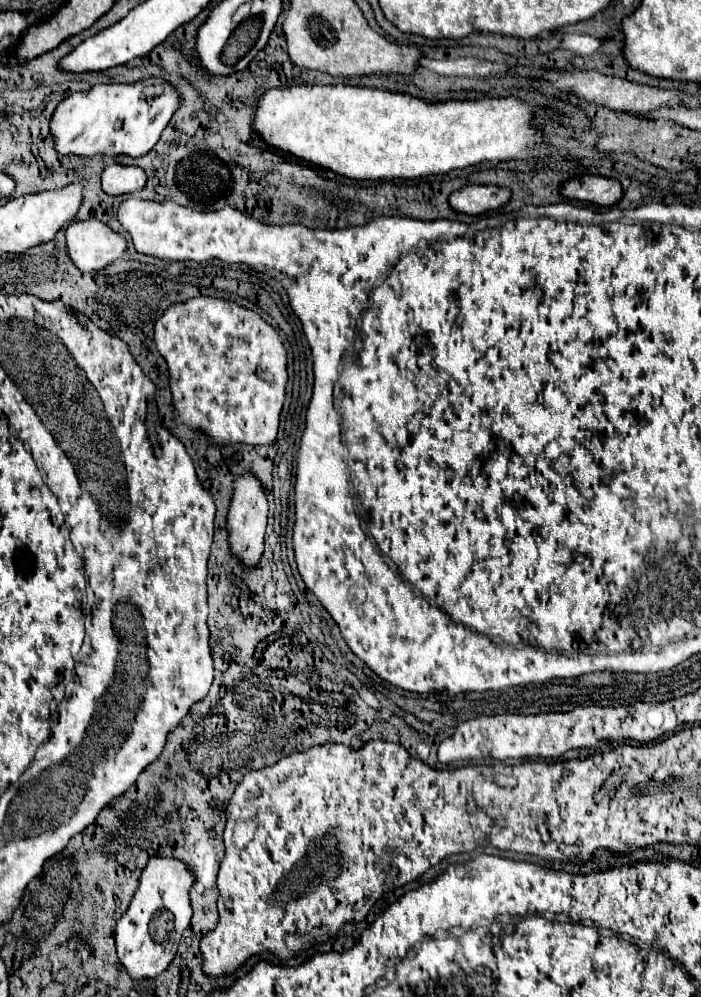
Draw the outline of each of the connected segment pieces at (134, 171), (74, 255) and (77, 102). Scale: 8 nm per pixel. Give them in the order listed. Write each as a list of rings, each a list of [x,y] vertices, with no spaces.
[[[111,164],[103,172],[103,190],[107,194],[113,194],[113,196],[143,190],[145,184],[147,184],[147,174],[139,166]]]
[[[99,220],[73,222],[67,228],[67,248],[73,264],[83,272],[99,272],[119,260],[127,240]]]
[[[151,76],[143,82],[135,84],[95,84],[85,92],[75,92],[65,98],[51,118],[51,134],[55,138],[55,148],[59,154],[77,154],[77,156],[95,156],[95,154],[129,154],[129,156],[145,156],[161,138],[161,132],[169,126],[173,114],[181,106],[181,92],[167,82],[165,78]]]

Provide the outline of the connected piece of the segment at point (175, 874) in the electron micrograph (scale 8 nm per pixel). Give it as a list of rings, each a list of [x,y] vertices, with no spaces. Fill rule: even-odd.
[[[155,856],[155,858],[149,860],[147,868],[141,874],[139,888],[137,888],[133,900],[131,900],[131,906],[121,916],[121,920],[117,922],[117,928],[115,928],[117,954],[119,954],[119,960],[125,966],[125,970],[129,972],[131,978],[135,978],[135,980],[137,978],[155,978],[175,958],[175,952],[177,952],[177,942],[175,940],[179,940],[189,926],[175,924],[175,930],[173,930],[175,938],[171,936],[167,942],[157,944],[149,936],[149,922],[151,922],[153,914],[159,912],[159,910],[173,912],[175,914],[175,922],[179,922],[179,920],[191,920],[191,912],[189,912],[191,910],[191,900],[189,900],[191,884],[193,884],[193,870],[187,868],[181,860],[163,858],[163,856]]]

